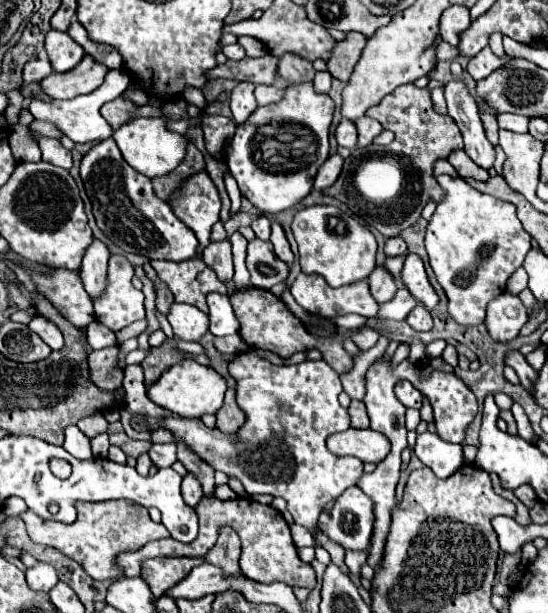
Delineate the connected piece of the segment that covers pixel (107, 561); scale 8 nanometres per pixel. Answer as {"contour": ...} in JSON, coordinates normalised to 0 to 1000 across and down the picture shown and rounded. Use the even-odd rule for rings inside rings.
{"contour":[[[219,814],[188,817],[188,821],[144,821],[141,834],[144,834],[141,850],[130,856],[82,850],[53,830],[38,840],[38,847],[49,856],[49,869],[53,869],[57,883],[108,896],[122,909],[137,912],[170,945],[221,941],[221,935],[210,922],[214,902],[250,899],[261,889],[268,889],[272,883],[308,876],[305,863],[297,863],[297,856],[290,856],[290,853],[279,853],[268,830],[243,817]]]}

